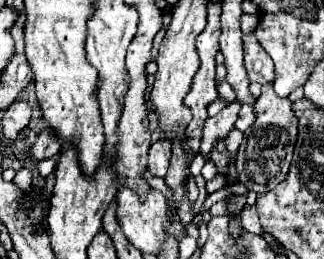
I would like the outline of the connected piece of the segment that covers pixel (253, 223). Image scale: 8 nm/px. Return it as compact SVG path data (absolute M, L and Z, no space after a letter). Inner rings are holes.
M253 205L247 210L242 210L240 213L241 223L244 229L247 231L262 236L263 230L260 226L259 218L256 207Z

